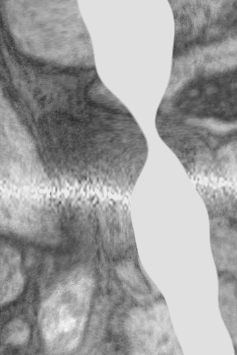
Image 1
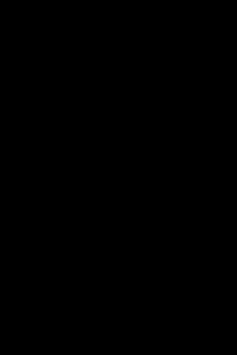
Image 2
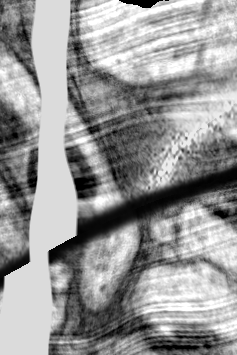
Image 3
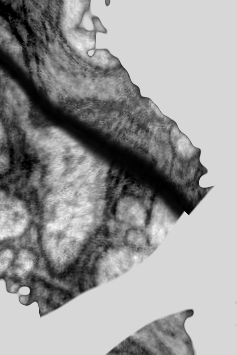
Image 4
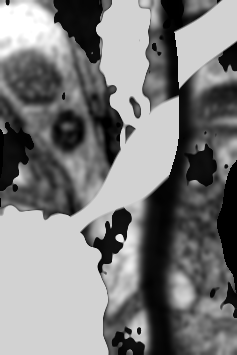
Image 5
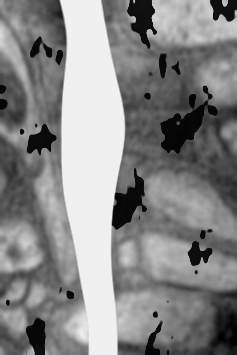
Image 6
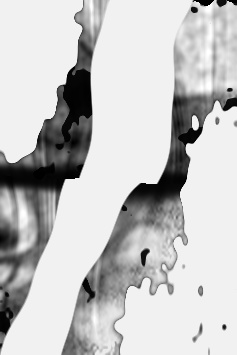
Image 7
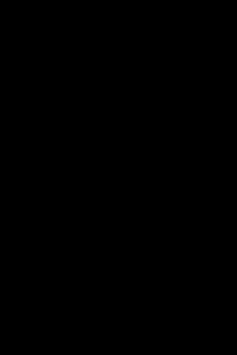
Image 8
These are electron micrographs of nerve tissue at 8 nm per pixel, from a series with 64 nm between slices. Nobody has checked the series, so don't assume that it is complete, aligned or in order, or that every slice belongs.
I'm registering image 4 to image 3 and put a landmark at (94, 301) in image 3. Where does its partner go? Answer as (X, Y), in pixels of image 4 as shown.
(59, 276)

